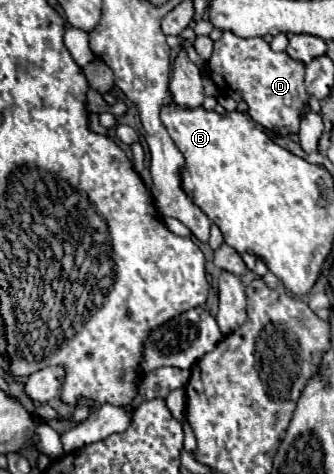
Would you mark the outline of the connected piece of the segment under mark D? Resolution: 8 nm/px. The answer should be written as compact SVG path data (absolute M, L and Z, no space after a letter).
M223 32L215 42L213 56L207 60L211 80L221 94L245 100L249 116L265 130L277 136L289 136L299 132L299 108L307 104L309 94L303 84L305 66L287 56L287 52L275 52L263 38L241 38L233 32Z

